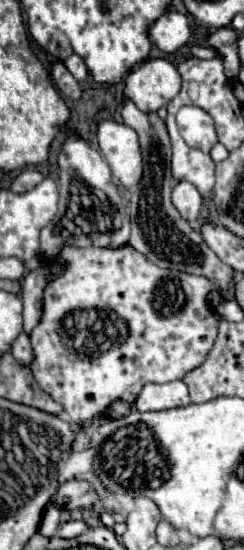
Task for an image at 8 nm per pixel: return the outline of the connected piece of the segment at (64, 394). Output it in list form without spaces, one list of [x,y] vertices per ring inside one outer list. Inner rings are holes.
[[[66,246],[52,264],[64,268],[46,284],[42,320],[30,334],[34,348],[32,374],[38,386],[54,402],[62,404],[68,418],[76,422],[92,420],[102,416],[114,400],[134,404],[146,384],[182,380],[206,360],[206,354],[214,346],[218,336],[218,316],[208,304],[208,294],[214,290],[208,278],[174,268],[160,268],[132,246]]]

